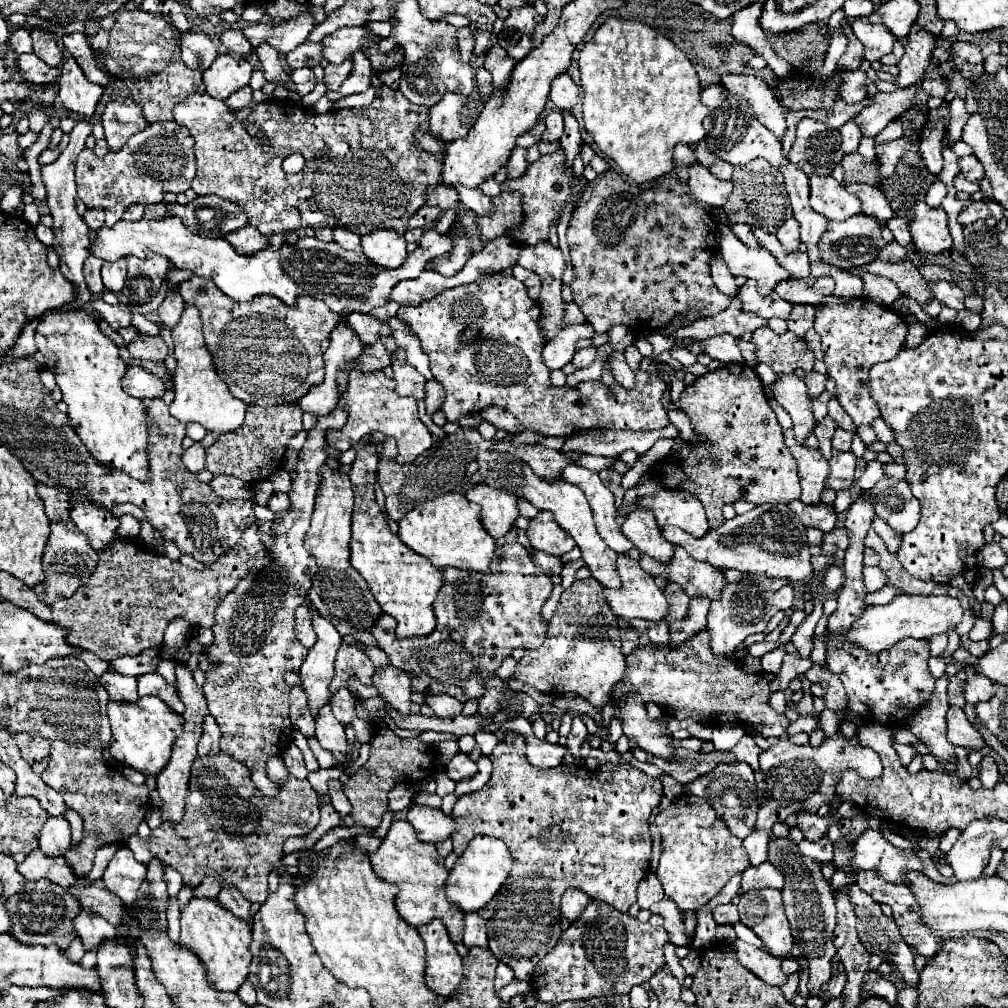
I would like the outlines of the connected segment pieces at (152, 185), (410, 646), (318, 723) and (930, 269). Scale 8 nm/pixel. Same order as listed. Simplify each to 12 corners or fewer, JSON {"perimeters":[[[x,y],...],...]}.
{"perimeters":[[[157,121],[121,151],[83,149],[87,207],[151,205],[195,177],[193,137]],[[497,539],[489,575],[443,569],[435,633],[371,635],[413,691],[465,703],[543,645],[553,581]],[[329,705],[315,715],[315,737],[331,753],[347,751],[345,727]],[[921,265],[925,281],[947,279],[953,281],[953,273],[939,265]]]}

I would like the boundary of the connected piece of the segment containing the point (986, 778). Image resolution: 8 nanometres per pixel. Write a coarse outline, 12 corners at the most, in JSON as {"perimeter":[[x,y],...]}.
{"perimeter":[[991,757],[979,763],[979,779],[985,789],[999,783],[999,769]]}

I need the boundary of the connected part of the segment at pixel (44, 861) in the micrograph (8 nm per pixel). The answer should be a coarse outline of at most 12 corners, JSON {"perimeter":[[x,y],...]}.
{"perimeter":[[35,849],[17,865],[27,881],[49,879],[61,887],[75,873],[61,857]]}

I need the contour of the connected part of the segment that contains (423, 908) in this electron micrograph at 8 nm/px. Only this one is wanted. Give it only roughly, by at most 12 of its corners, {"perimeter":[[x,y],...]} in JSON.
{"perimeter":[[391,825],[371,867],[399,885],[397,911],[419,927],[441,919],[453,943],[463,911],[433,843]]}

